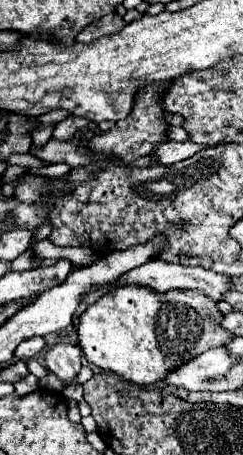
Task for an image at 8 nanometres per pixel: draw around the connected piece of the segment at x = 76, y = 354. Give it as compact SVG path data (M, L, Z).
M56 344L44 354L46 368L56 374L64 384L72 384L82 368L82 350L74 344Z

